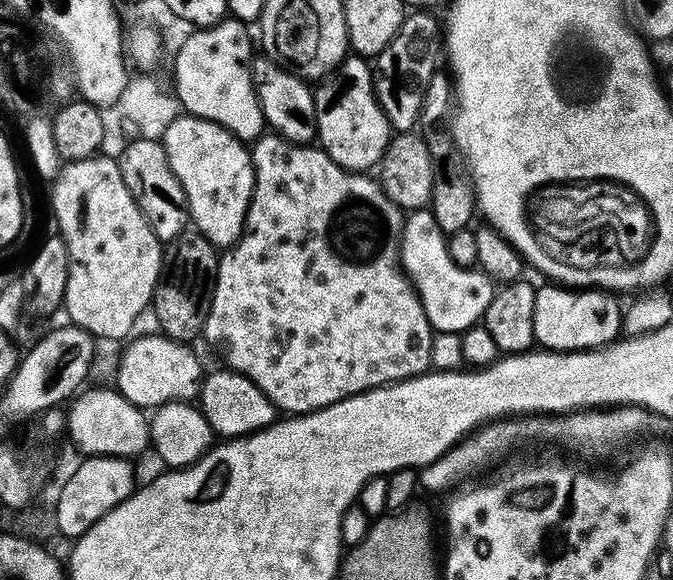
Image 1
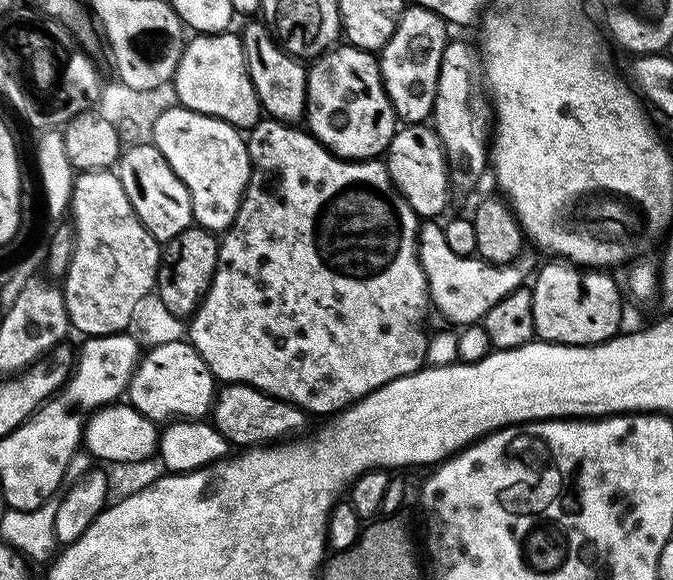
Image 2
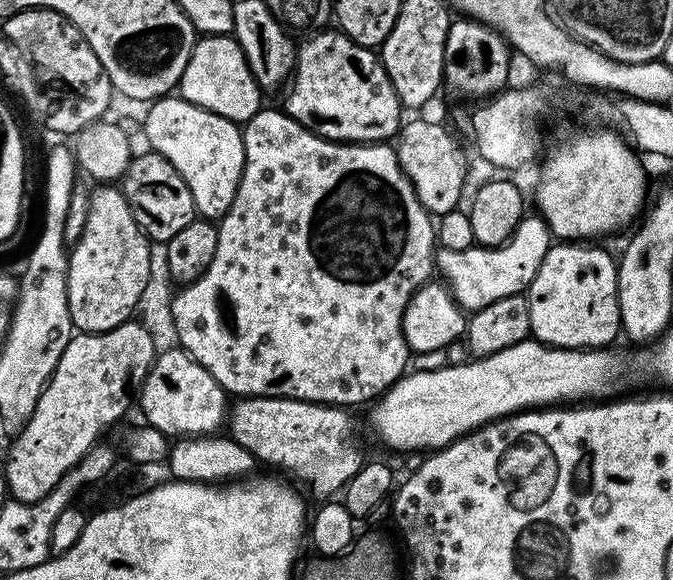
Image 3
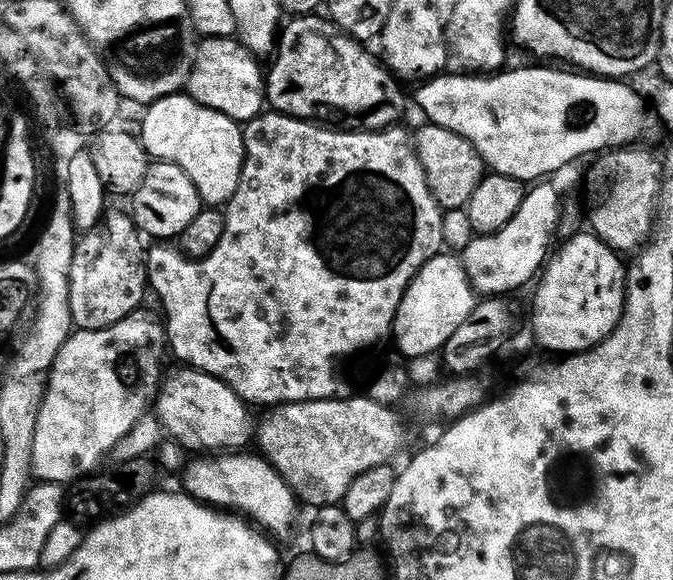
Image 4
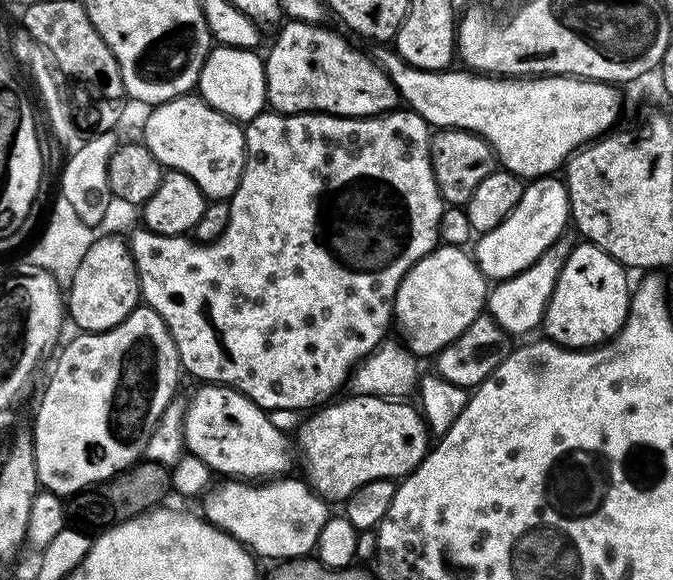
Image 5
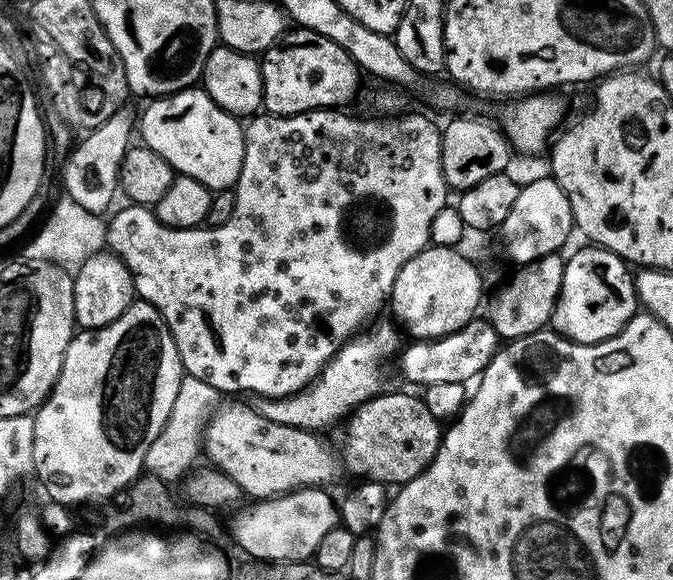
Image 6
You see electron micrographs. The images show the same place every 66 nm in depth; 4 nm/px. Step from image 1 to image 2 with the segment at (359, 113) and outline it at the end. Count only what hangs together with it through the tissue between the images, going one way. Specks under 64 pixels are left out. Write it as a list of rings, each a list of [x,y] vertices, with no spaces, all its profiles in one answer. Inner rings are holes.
[[[344,42],[316,57],[307,69],[307,131],[343,160],[383,157],[398,130],[398,121],[380,77],[379,59],[371,52]]]

